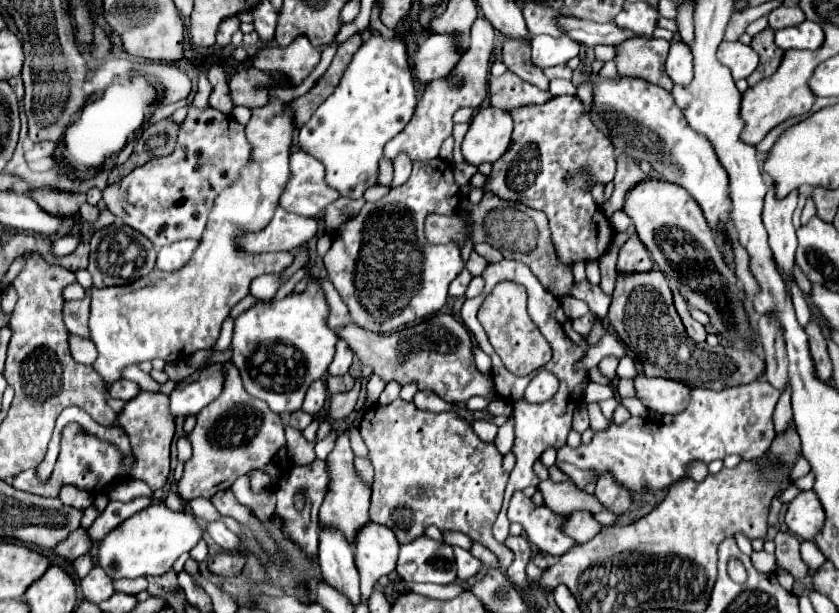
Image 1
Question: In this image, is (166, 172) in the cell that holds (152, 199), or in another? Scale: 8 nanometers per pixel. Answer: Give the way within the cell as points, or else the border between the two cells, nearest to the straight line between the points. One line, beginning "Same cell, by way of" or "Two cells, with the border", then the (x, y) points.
Same cell, by way of (156, 184)

